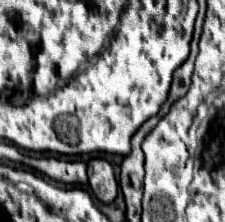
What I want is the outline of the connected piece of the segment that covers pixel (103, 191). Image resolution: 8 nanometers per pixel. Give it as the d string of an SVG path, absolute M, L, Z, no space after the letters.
M92 159L88 161L88 183L92 193L102 201L102 203L112 203L118 185L114 177L114 169L106 159Z

